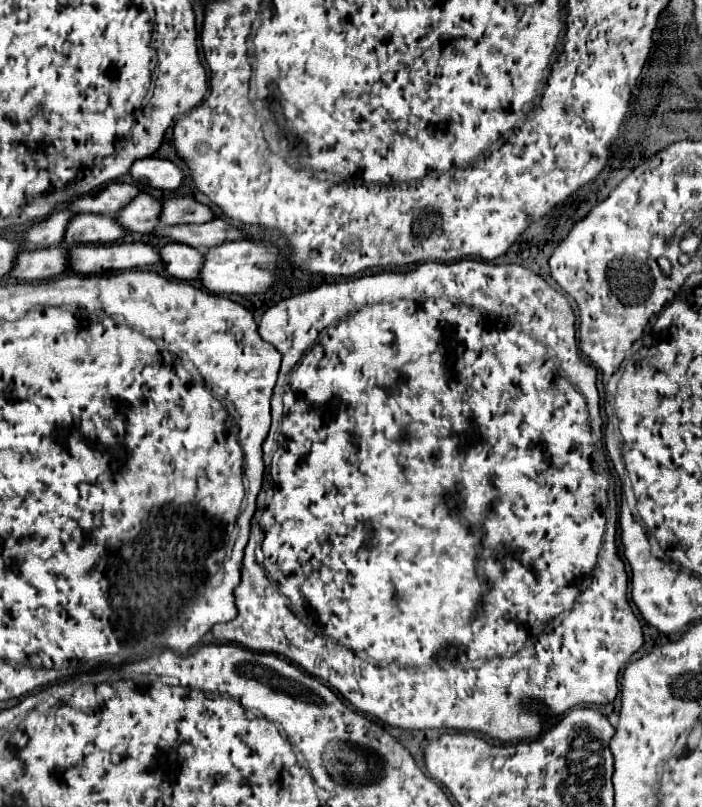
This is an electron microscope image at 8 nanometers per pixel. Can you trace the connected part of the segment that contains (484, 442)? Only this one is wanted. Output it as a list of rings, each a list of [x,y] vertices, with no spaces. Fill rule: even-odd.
[[[462,259],[454,263],[422,263],[416,269],[408,273],[398,271],[384,271],[373,275],[366,275],[352,281],[340,281],[318,285],[306,293],[298,293],[280,303],[276,303],[264,312],[260,327],[260,335],[264,341],[272,343],[282,353],[282,367],[278,373],[278,383],[272,397],[272,429],[263,445],[263,459],[266,466],[266,475],[262,489],[258,493],[256,503],[256,523],[260,523],[262,535],[254,535],[254,527],[250,531],[250,541],[244,551],[242,561],[242,583],[236,587],[236,607],[238,615],[236,619],[228,623],[220,623],[212,627],[212,635],[218,641],[224,643],[240,643],[252,651],[264,651],[264,653],[276,653],[298,667],[302,667],[306,673],[326,681],[332,685],[344,699],[348,699],[358,711],[376,715],[384,723],[400,729],[456,729],[456,731],[476,731],[482,735],[488,735],[496,741],[524,741],[524,739],[536,739],[542,733],[542,727],[548,717],[562,715],[574,705],[608,705],[618,695],[618,673],[624,661],[628,661],[644,643],[642,625],[632,613],[632,607],[628,603],[628,575],[626,565],[618,555],[616,547],[616,532],[618,525],[618,507],[614,499],[610,499],[610,469],[608,469],[608,457],[602,443],[602,418],[600,415],[600,396],[596,389],[598,371],[590,367],[586,361],[582,361],[576,345],[576,317],[568,303],[568,299],[550,287],[540,275],[532,273],[530,269],[524,269],[518,264],[495,264],[477,259]],[[532,703],[538,703],[544,707],[542,713],[532,711]]]

